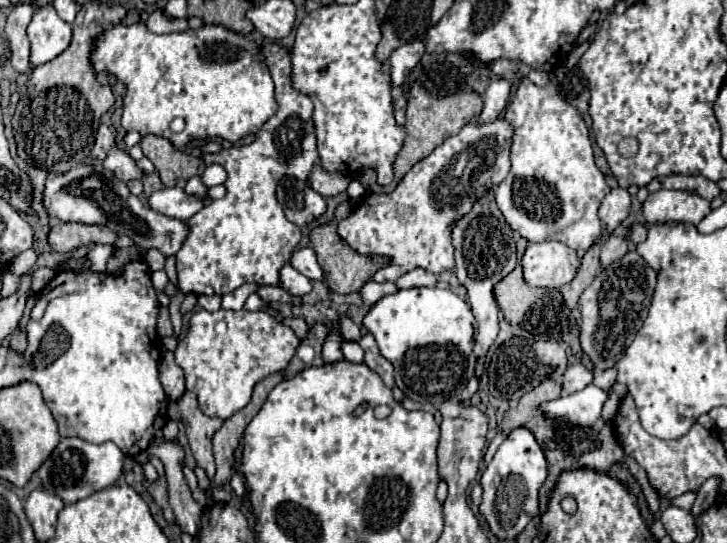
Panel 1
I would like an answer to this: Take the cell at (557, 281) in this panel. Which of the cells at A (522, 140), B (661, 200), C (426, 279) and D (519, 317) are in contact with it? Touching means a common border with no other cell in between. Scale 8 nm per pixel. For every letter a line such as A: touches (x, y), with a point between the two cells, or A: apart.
A: touches (559, 242)
B: apart
C: apart
D: touches (526, 280)

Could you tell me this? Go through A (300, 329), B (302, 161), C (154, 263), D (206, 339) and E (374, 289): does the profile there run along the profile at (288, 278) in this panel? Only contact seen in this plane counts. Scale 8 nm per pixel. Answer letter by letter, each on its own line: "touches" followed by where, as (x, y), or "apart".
A: apart
B: touches (279, 273)
C: apart
D: apart
E: apart

